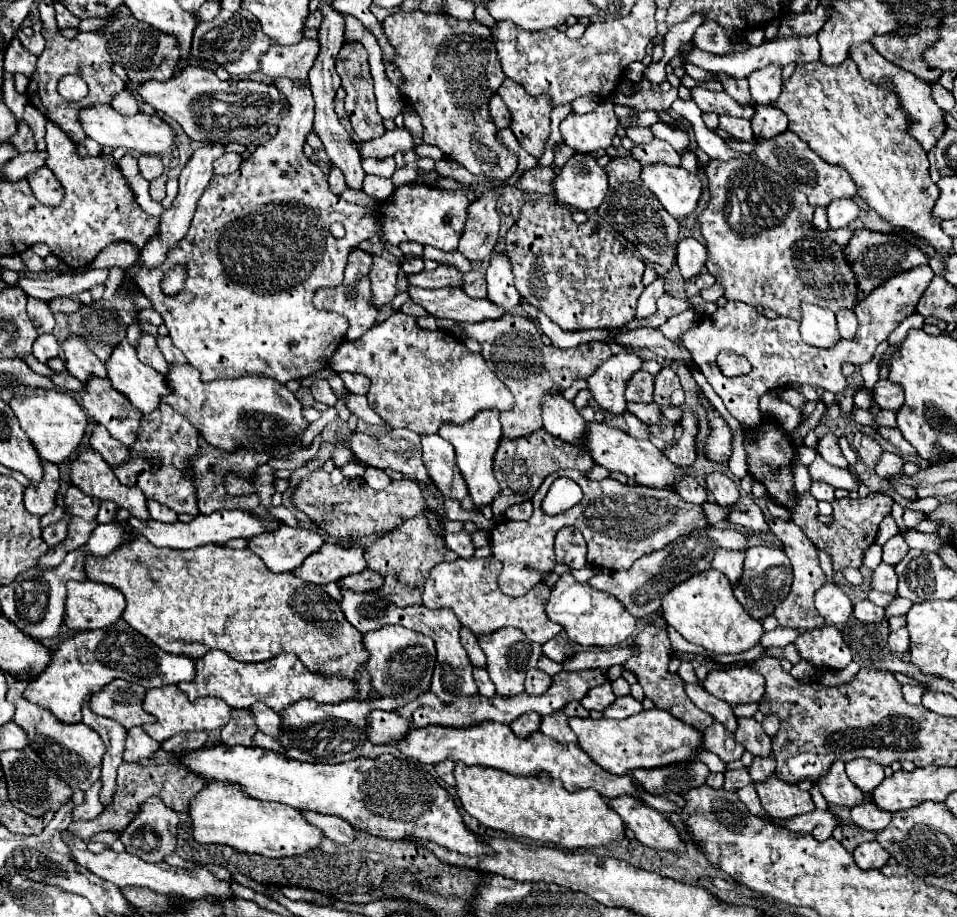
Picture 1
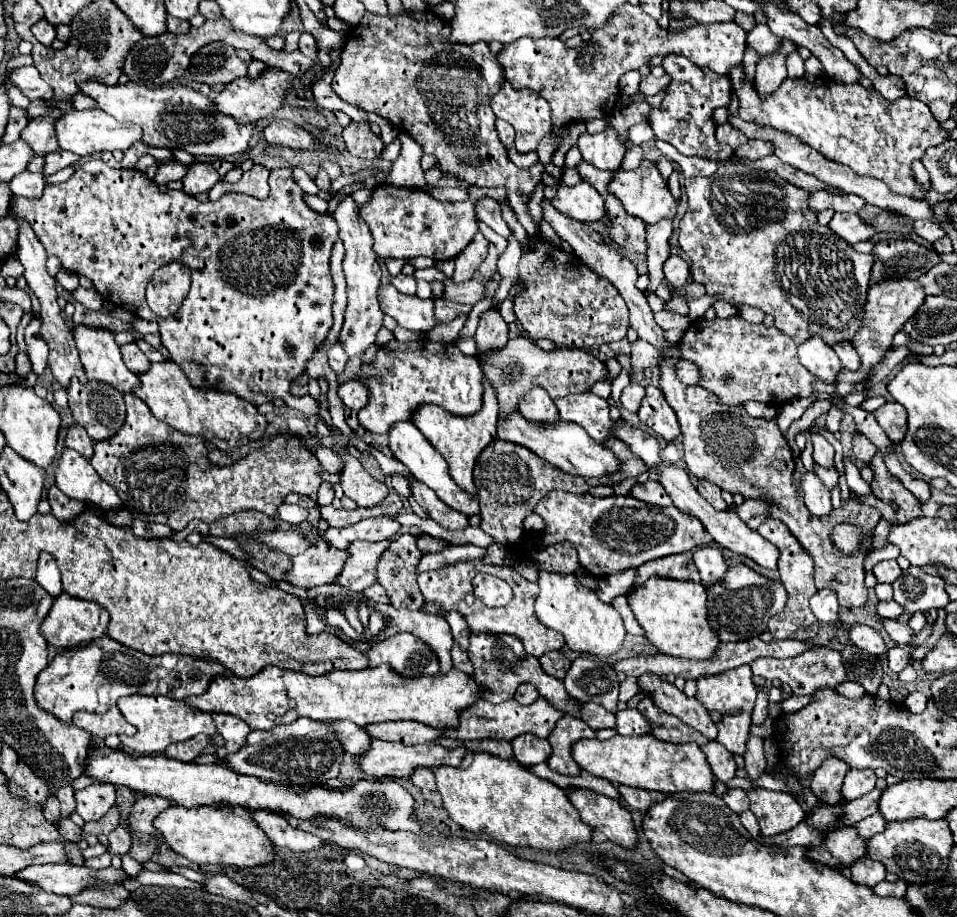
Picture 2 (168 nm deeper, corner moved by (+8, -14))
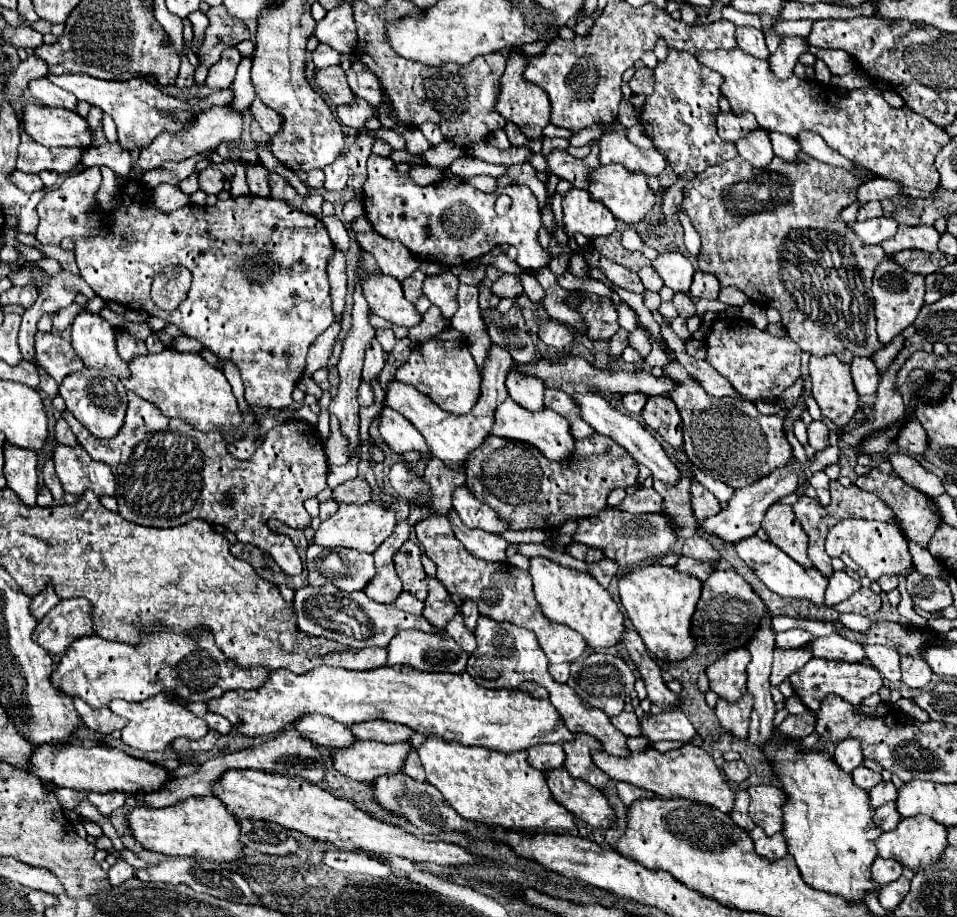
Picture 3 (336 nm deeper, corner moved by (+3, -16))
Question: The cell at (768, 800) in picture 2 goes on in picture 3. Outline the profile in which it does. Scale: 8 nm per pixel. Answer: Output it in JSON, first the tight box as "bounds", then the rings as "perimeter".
{"bounds":[750,786,788,836],"perimeter":[[[750,786],[750,818],[754,824],[760,824],[768,836],[782,832],[784,816],[782,806],[788,796],[782,788],[776,786]]]}

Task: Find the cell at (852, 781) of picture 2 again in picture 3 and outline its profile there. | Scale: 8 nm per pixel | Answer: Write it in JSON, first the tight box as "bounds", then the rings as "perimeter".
{"bounds":[852,764,882,790],"perimeter":[[[864,764],[862,766],[858,766],[854,772],[852,772],[852,778],[854,778],[854,784],[858,786],[858,788],[862,788],[862,790],[870,790],[870,788],[874,788],[880,780],[882,780],[882,776],[880,774],[876,774],[876,772],[872,772],[872,770],[868,770]]]}

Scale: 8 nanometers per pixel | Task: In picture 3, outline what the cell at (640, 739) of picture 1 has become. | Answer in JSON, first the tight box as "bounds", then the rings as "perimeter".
{"bounds":[592,744,734,812],"perimeter":[[[684,744],[682,748],[666,752],[666,754],[648,746],[646,750],[630,752],[628,756],[612,756],[604,750],[598,750],[598,752],[594,750],[592,762],[616,782],[628,782],[638,788],[652,790],[656,796],[662,796],[662,798],[688,798],[694,802],[720,808],[722,812],[732,812],[734,792],[724,780],[722,772],[716,768],[712,756],[700,746]]]}

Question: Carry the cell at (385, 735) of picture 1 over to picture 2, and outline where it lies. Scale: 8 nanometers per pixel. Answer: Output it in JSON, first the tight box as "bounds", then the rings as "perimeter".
{"bounds":[331,720,371,754],"perimeter":[[[341,720],[341,722],[333,722],[331,724],[333,730],[337,730],[337,740],[341,742],[343,750],[349,754],[363,754],[369,748],[371,738],[367,736],[365,728],[349,722],[349,720]]]}

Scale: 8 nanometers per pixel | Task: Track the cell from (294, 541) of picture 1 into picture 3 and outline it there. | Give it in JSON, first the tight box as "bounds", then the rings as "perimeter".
{"bounds":[306,546,374,590],"perimeter":[[[308,546],[306,570],[310,586],[334,584],[340,590],[362,590],[374,576],[372,554],[352,548],[320,548]]]}

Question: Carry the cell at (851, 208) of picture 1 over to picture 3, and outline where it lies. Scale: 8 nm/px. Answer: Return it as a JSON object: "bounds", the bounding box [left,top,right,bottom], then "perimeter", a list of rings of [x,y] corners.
{"bounds":[852,218,896,244],"perimeter":[[[872,218],[866,222],[856,222],[852,230],[864,244],[880,244],[896,234],[896,220],[894,218]]]}

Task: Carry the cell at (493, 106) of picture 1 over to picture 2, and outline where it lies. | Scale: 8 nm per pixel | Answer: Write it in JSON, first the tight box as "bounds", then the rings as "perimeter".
{"bounds":[497,120,515,146],"perimeter":[[[497,120],[497,132],[499,132],[499,140],[501,140],[505,146],[511,146],[511,144],[513,144],[515,130],[513,130],[513,126],[509,126],[509,122]]]}

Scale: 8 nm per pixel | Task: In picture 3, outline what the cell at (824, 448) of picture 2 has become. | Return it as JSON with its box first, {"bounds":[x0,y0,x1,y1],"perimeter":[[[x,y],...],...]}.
{"bounds":[808,422,828,450],"perimeter":[[[812,422],[808,426],[808,442],[814,450],[828,448],[828,428],[824,426],[824,422]]]}

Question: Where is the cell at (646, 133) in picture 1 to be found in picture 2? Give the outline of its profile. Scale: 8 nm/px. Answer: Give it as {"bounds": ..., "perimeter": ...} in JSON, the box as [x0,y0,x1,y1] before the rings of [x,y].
{"bounds":[609,160,677,224],"perimeter":[[[643,160],[635,170],[619,170],[613,174],[609,186],[609,194],[613,194],[625,208],[629,216],[637,216],[647,224],[655,224],[661,218],[673,218],[677,212],[677,202],[671,196],[667,182],[661,178],[657,166],[649,160]]]}

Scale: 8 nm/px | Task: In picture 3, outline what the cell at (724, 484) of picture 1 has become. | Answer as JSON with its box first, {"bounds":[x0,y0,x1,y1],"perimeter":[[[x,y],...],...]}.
{"bounds":[690,482,722,520],"perimeter":[[[692,482],[690,492],[692,492],[692,510],[696,520],[704,520],[706,516],[714,516],[722,510],[718,498],[710,490],[706,490],[700,482]]]}

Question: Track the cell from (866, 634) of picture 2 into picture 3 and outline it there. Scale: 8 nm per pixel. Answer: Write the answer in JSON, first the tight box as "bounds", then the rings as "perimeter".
{"bounds":[864,646,900,682],"perimeter":[[[864,646],[866,650],[866,658],[870,660],[870,664],[890,682],[898,682],[900,680],[900,656],[894,648],[888,646]]]}

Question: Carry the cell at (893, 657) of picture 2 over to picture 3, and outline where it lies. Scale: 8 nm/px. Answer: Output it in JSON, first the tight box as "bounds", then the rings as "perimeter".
{"bounds":[900,658,932,688],"perimeter":[[[900,658],[902,668],[902,682],[910,688],[924,688],[930,684],[932,670],[920,658]]]}

